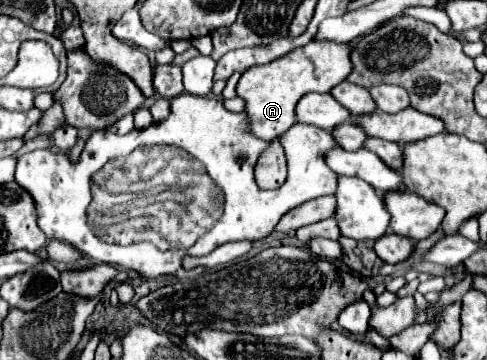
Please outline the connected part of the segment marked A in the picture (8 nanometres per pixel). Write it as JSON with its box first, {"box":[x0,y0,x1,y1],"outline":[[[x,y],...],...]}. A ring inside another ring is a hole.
{"box":[238,42,354,140],"outline":[[[318,42],[288,52],[282,58],[272,60],[264,66],[254,66],[242,74],[238,82],[238,96],[246,100],[246,114],[252,120],[252,132],[262,140],[274,140],[296,124],[296,102],[308,92],[330,92],[352,72],[350,54],[354,50],[352,42]]]}

